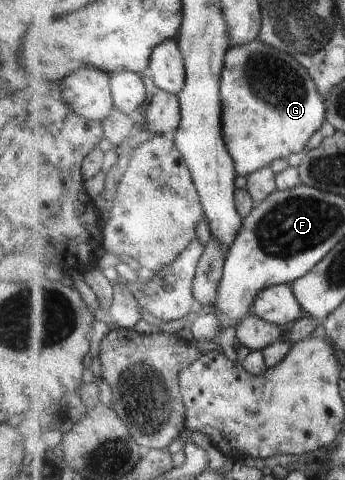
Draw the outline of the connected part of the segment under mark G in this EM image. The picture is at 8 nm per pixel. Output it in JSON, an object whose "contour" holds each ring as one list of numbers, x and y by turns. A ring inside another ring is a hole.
{"contour":[[259,38,244,46,233,46,226,59,221,91,225,105,225,137,230,154,237,164,240,176,246,179,258,170,269,167,278,158,289,158,294,154,304,155,308,141,327,122,327,102,318,90,317,80,309,68,295,54,278,50]]}

